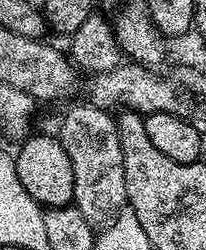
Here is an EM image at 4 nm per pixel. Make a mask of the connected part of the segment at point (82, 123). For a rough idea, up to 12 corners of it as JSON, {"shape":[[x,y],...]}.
{"shape":[[83,101],[56,131],[73,206],[106,227],[127,206],[124,153],[105,107]]}

